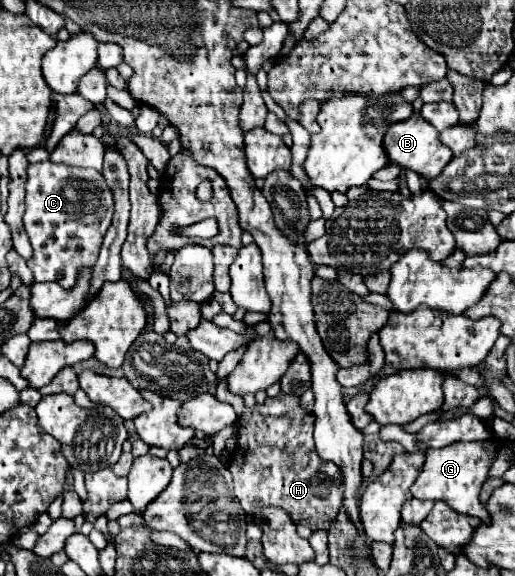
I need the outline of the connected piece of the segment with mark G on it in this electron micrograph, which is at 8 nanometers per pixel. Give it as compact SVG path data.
M452 443L450 447L430 449L426 451L424 473L420 473L412 485L412 495L416 499L444 499L458 513L466 513L482 519L484 523L490 523L490 515L480 503L478 493L488 477L492 461L494 459L490 459L490 447L486 449L484 443Z

